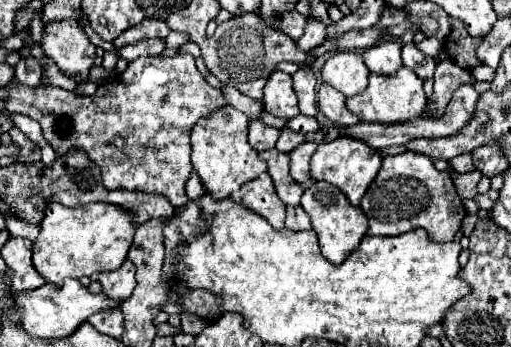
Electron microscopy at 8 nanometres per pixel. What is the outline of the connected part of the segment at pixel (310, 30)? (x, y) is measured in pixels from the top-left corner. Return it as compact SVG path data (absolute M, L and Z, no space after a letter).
M307 18L307 26L305 26L305 34L297 40L297 46L303 52L309 52L311 48L319 46L323 40L327 38L327 26L315 18Z

